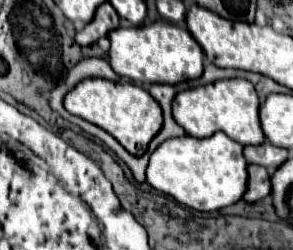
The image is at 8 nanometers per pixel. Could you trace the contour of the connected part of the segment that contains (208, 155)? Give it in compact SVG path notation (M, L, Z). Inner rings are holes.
M214 132L208 138L180 136L164 140L150 156L150 164L146 170L146 182L176 198L180 204L200 210L212 212L224 206L230 206L242 198L246 192L246 160L242 156L242 144L228 138L222 132Z

